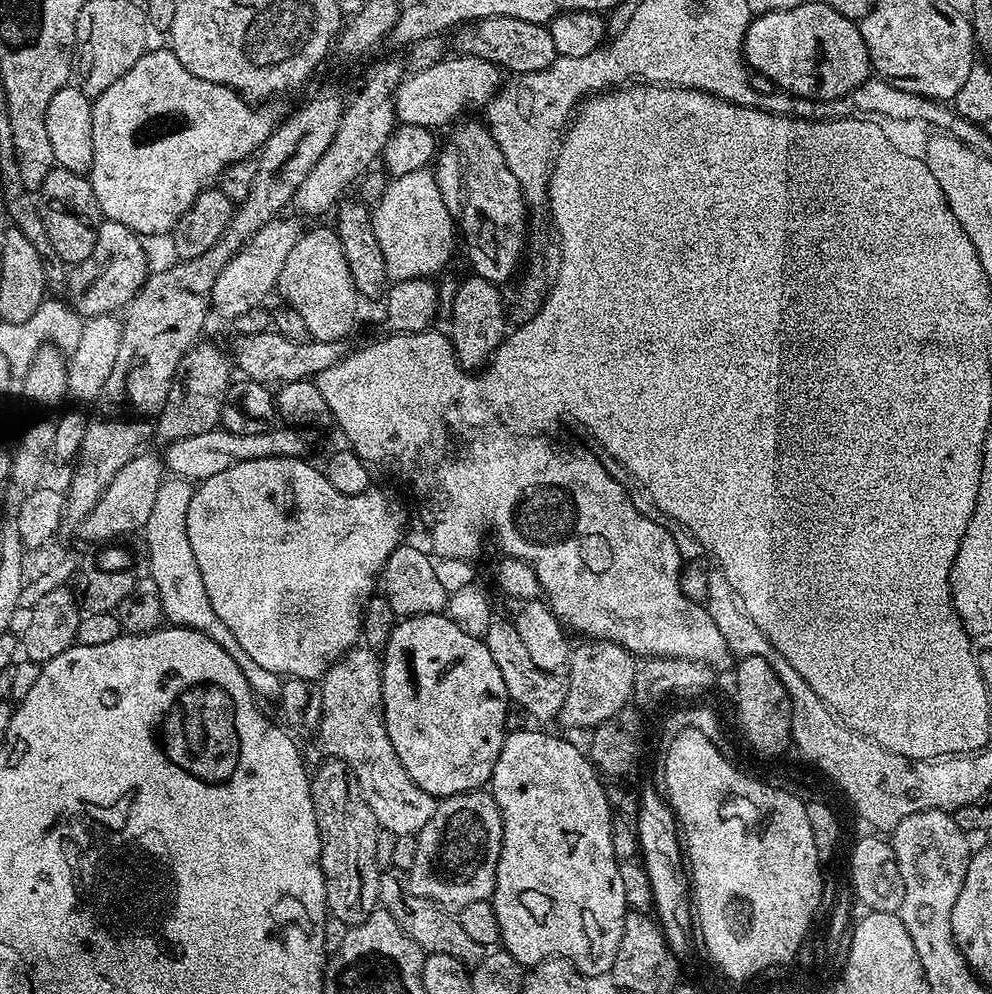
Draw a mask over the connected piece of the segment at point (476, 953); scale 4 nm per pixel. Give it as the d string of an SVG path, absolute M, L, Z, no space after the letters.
M384 870L378 876L378 904L383 911L388 912L402 926L402 930L425 952L434 954L450 954L450 958L458 958L458 962L475 966L482 962L486 949L478 942L473 942L460 925L459 919L449 909L441 908L425 896L414 894L408 889L407 883L395 871Z

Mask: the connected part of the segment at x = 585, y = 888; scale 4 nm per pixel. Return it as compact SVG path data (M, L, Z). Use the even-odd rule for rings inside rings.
M509 731L504 738L504 745L498 754L498 762L492 771L490 781L492 797L500 807L500 816L504 820L504 837L502 850L498 858L496 871L496 889L490 897L494 910L498 914L498 926L503 951L511 954L519 964L535 966L544 960L563 958L569 960L585 977L593 978L599 972L611 973L616 955L618 942L622 942L624 929L624 915L630 910L626 902L626 894L622 890L622 874L618 874L618 862L614 858L614 809L608 802L608 793L604 790L604 782L596 771L595 764L587 755L584 756L568 740L560 736L551 736L548 732L512 732Z

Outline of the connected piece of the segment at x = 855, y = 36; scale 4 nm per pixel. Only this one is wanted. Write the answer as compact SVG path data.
M822 2L759 13L744 35L744 63L753 73L761 72L778 87L808 100L835 102L870 76L859 27Z

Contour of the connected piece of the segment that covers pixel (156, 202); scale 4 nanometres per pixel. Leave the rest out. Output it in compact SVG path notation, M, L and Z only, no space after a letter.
M167 47L154 48L145 51L144 56L138 58L138 62L134 62L134 66L130 70L126 70L126 74L122 74L122 78L118 78L118 82L114 82L114 86L110 86L110 90L106 90L101 96L95 97L92 106L94 158L92 159L90 179L94 198L98 198L100 211L107 219L122 222L122 226L126 226L132 232L144 238L160 236L163 232L164 235L171 233L172 227L179 222L182 214L186 214L186 210L190 210L190 206L196 201L198 194L205 188L213 187L231 164L238 163L240 160L247 160L253 154L259 153L264 143L270 138L274 127L274 119L272 120L271 114L264 109L264 106L253 106L232 88L222 86L218 82L206 82L202 78L190 74L190 70L186 70L186 66L182 66L182 62L178 62L176 55Z

